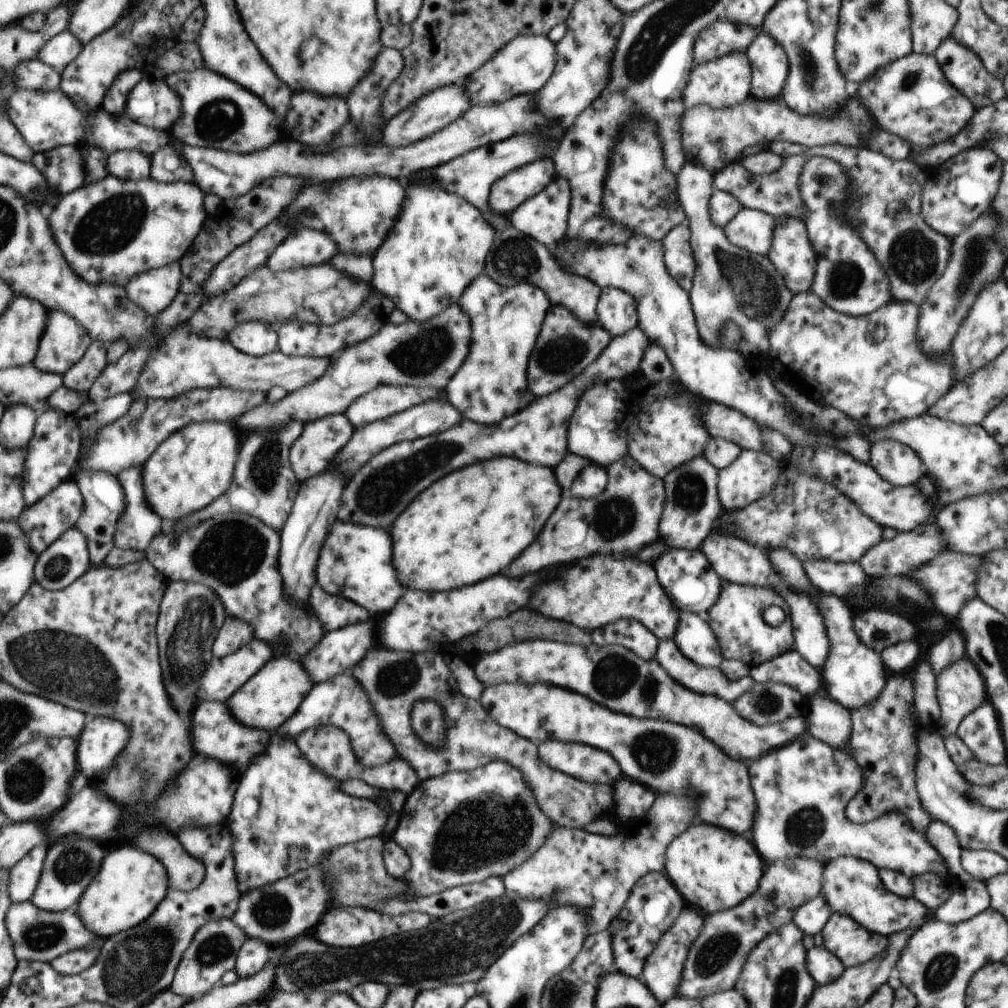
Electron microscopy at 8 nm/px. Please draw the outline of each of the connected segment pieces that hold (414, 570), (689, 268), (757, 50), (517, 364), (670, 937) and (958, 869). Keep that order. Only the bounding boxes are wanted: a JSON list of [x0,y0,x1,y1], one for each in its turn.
[[390,458,560,592],[664,224,696,292],[745,32,789,99],[445,274,550,425],[643,906,704,1001],[924,820,974,882]]

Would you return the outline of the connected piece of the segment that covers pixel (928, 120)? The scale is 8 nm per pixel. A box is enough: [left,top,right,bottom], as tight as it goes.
[856,52,976,150]

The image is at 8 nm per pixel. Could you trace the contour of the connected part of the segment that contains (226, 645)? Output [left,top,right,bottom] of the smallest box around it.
[214,616,252,658]

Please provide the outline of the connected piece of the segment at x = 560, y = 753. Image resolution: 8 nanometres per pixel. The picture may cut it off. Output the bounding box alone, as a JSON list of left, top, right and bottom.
[538,740,623,786]

